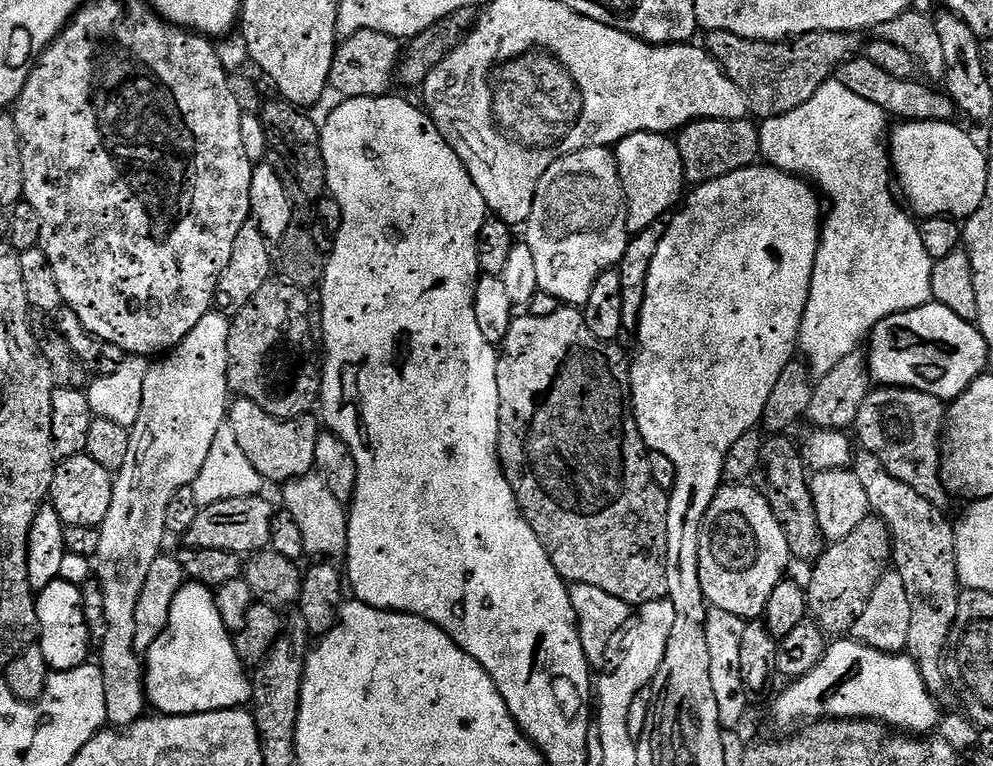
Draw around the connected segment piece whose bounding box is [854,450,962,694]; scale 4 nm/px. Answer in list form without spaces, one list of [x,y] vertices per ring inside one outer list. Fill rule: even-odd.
[[[860,450],[855,453],[854,456],[854,471],[858,474],[858,479],[862,481],[862,487],[866,490],[866,498],[868,499],[869,509],[875,515],[879,516],[882,523],[888,527],[888,535],[890,537],[890,560],[894,565],[894,571],[898,574],[902,574],[902,582],[906,585],[906,595],[910,597],[910,638],[908,639],[908,647],[906,649],[907,655],[911,656],[916,661],[918,670],[922,674],[924,679],[924,685],[927,686],[929,692],[933,694],[939,694],[943,688],[946,688],[946,677],[944,674],[944,657],[946,655],[946,649],[948,646],[948,635],[952,633],[952,627],[956,621],[956,615],[958,614],[958,602],[960,601],[960,593],[962,591],[962,585],[958,579],[958,558],[956,557],[956,529],[953,521],[948,521],[944,515],[946,515],[945,509],[934,506],[930,502],[926,502],[926,498],[922,498],[922,494],[918,494],[918,490],[914,490],[910,486],[906,486],[906,482],[898,482],[898,478],[894,478],[894,474],[890,474],[886,470],[886,466],[882,466],[882,462],[878,462],[878,458],[874,458],[874,454]]]

